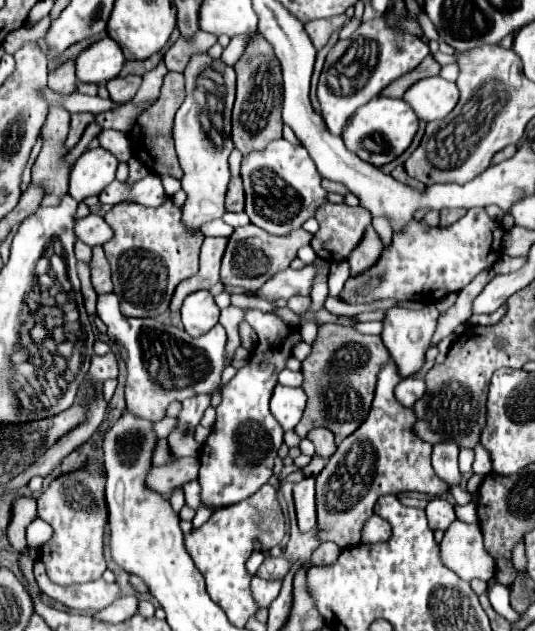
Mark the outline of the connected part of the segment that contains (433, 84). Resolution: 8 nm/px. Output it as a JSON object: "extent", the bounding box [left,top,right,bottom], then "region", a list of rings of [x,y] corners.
{"extent":[403,75,459,121],"region":[[[435,75],[409,87],[409,91],[403,95],[403,101],[411,105],[419,119],[435,121],[447,117],[453,111],[459,101],[459,89],[455,83]]]}

